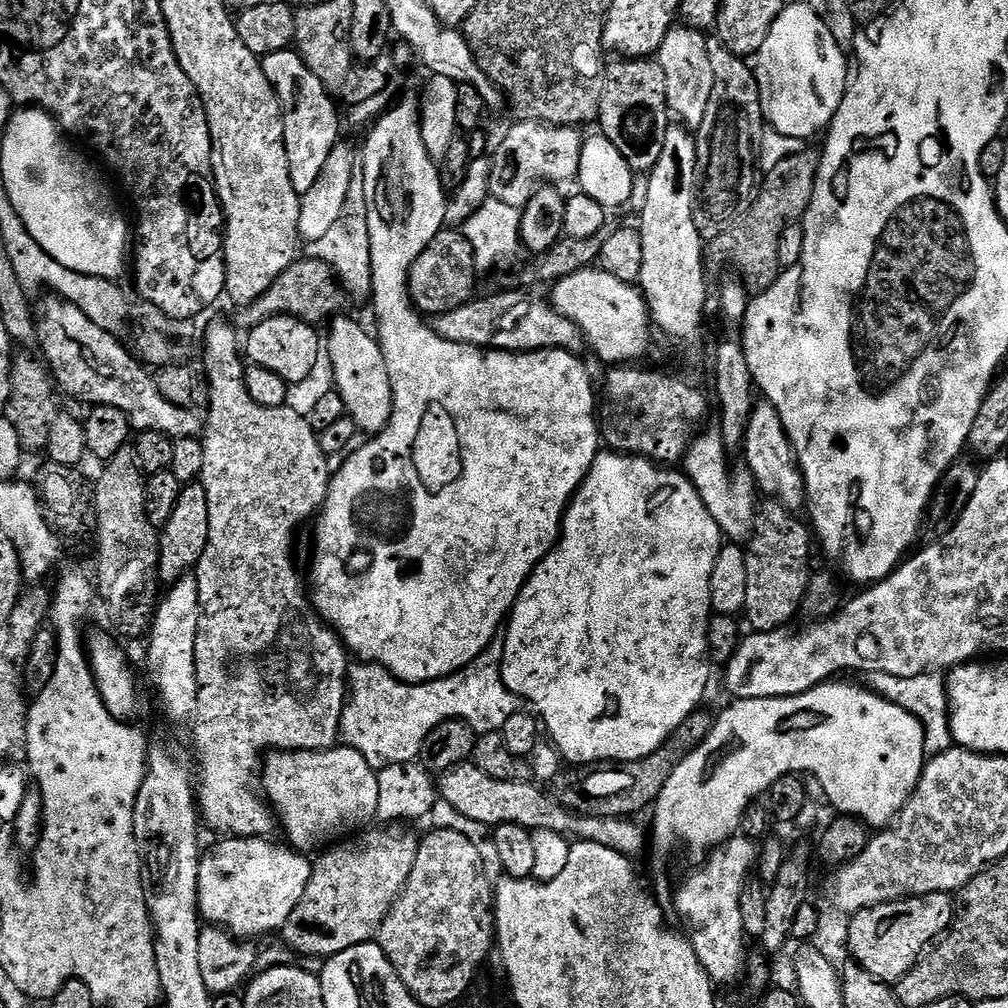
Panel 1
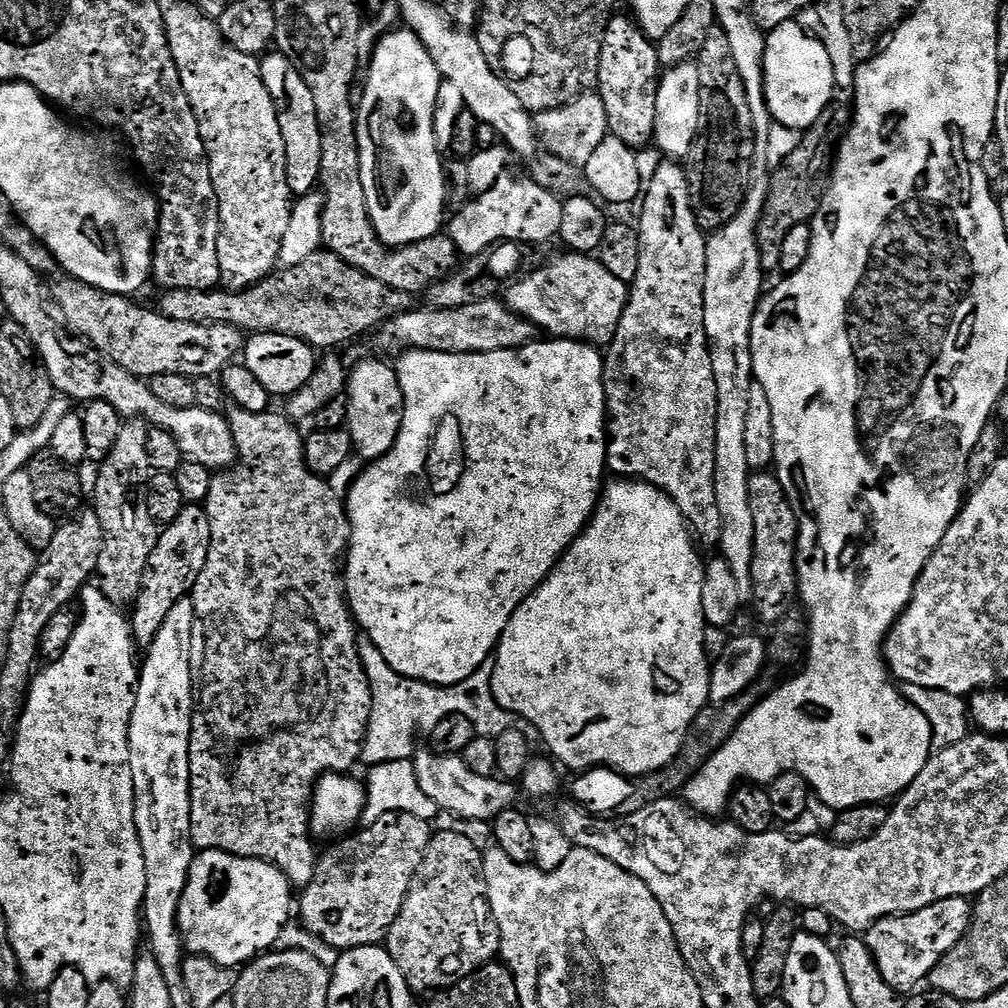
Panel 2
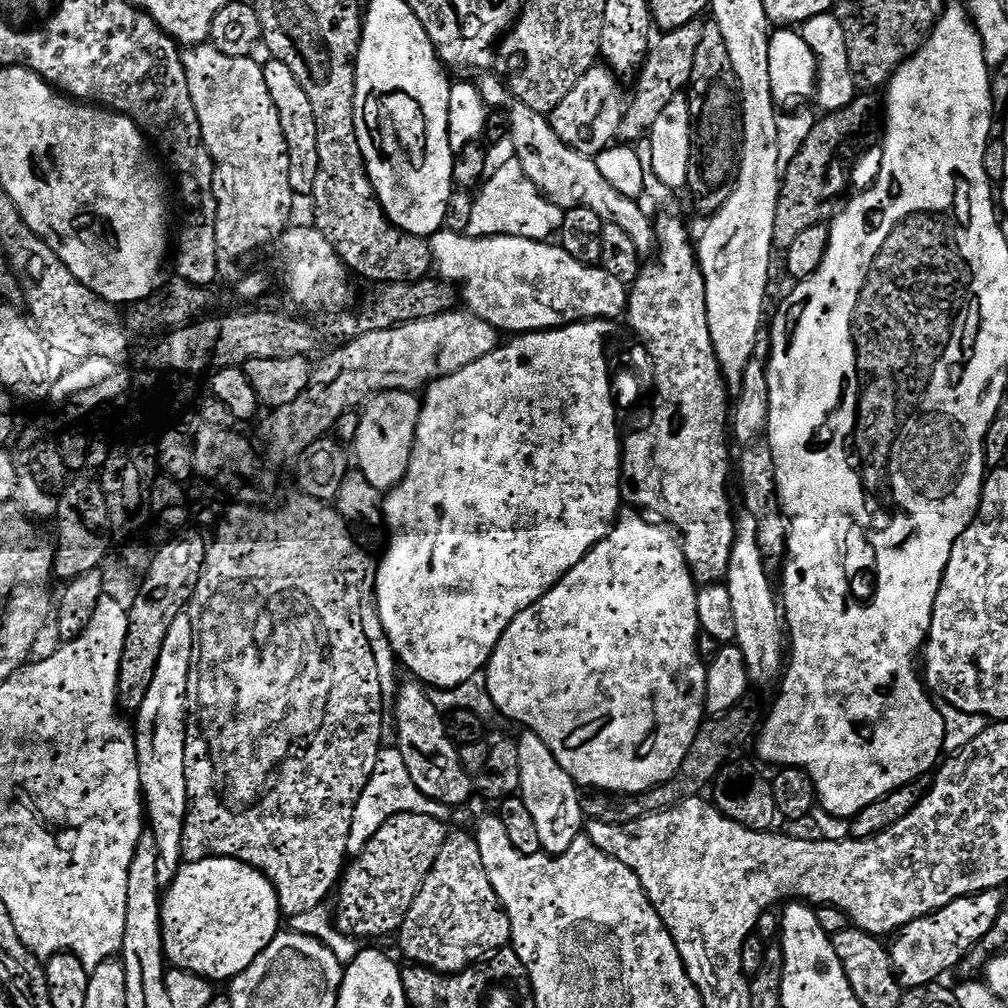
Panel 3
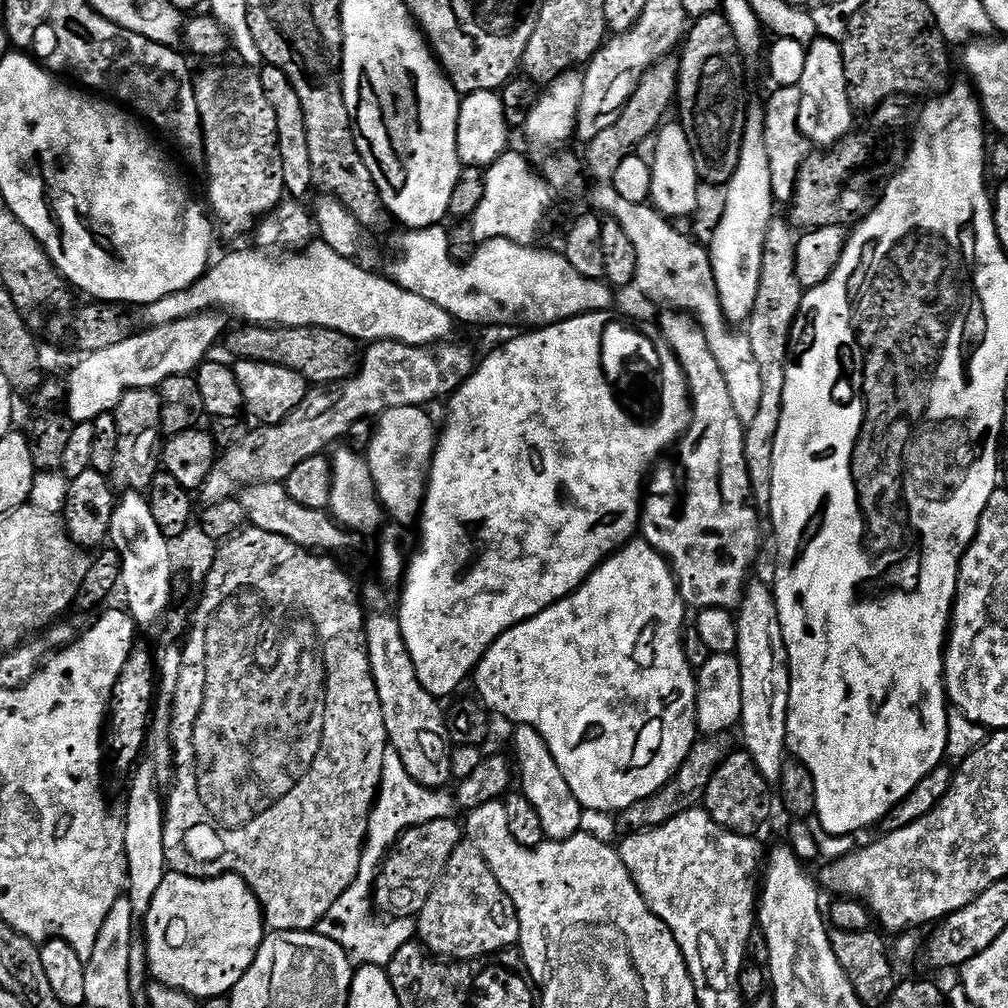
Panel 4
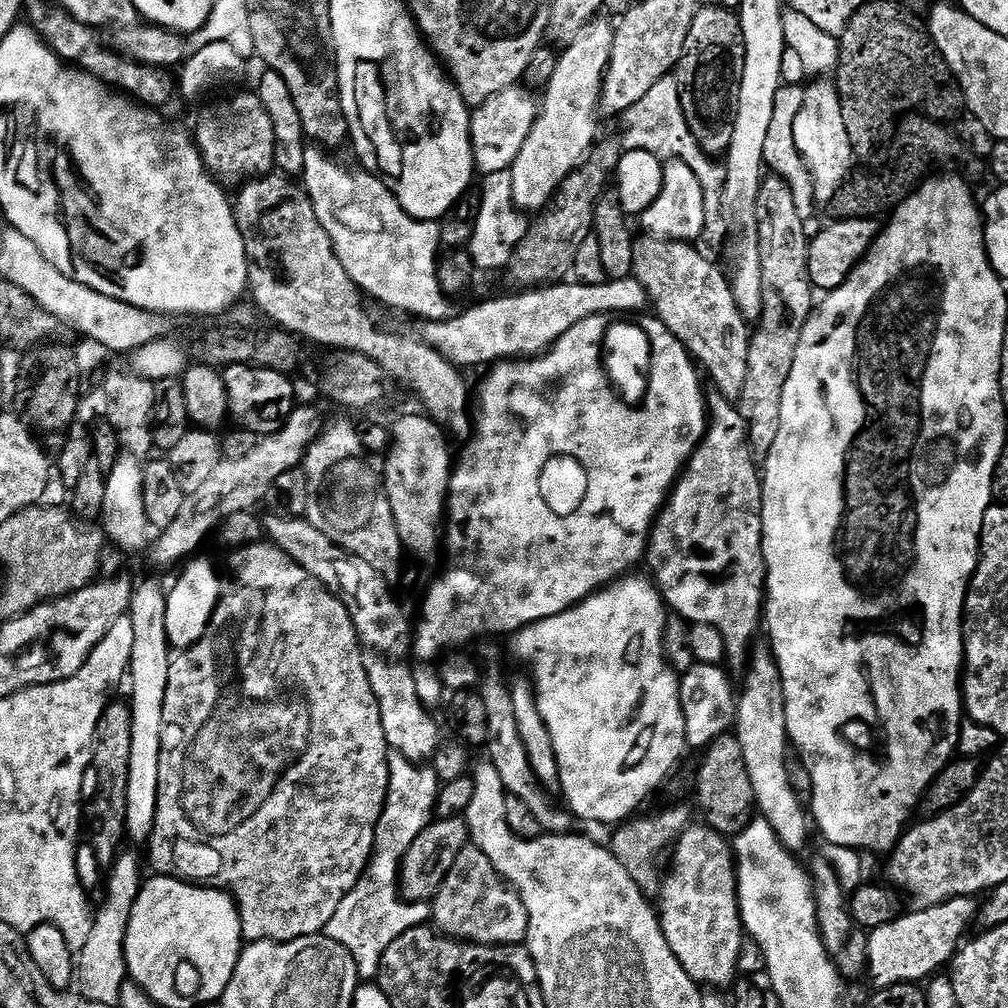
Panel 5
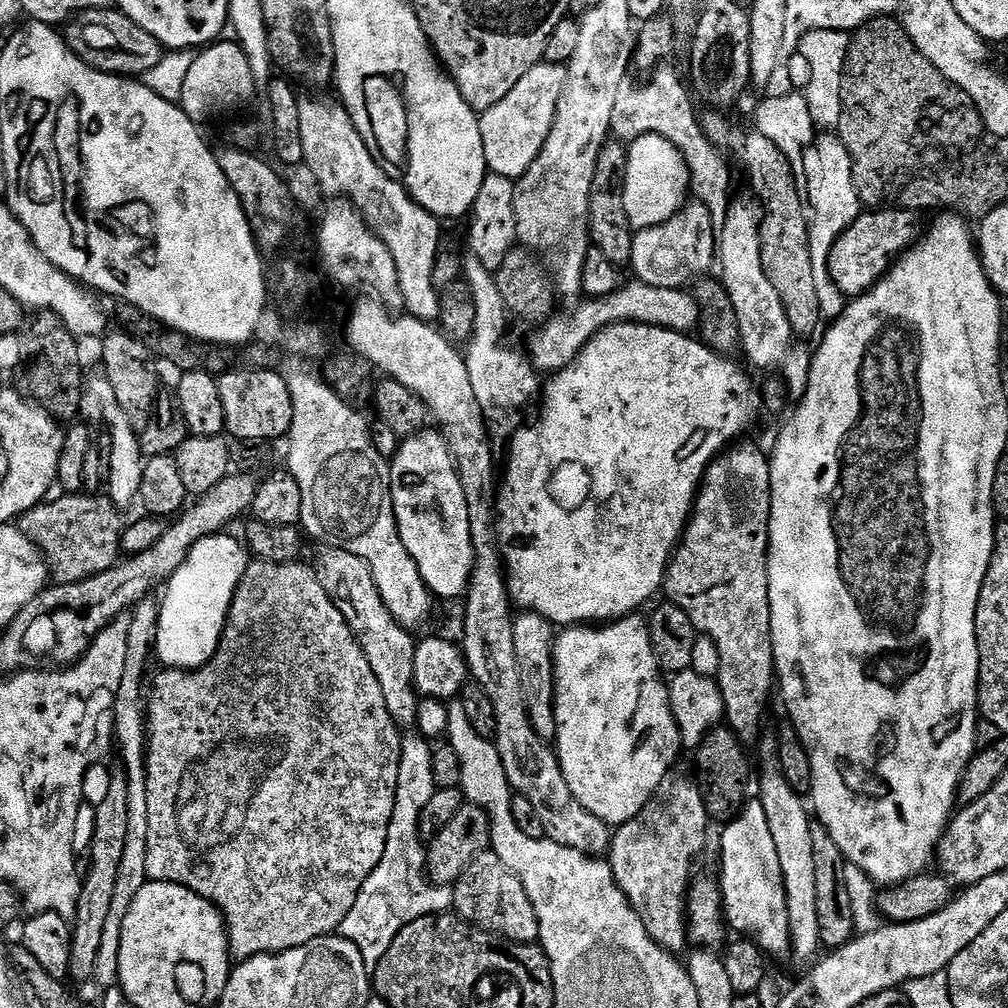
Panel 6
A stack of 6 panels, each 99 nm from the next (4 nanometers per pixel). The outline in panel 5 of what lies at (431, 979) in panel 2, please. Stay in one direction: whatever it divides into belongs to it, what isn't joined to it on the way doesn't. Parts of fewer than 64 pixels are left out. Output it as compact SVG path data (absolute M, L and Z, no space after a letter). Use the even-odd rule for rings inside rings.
M474 846L466 847L458 854L458 862L450 866L450 874L442 882L435 900L431 901L432 920L435 927L445 936L473 944L518 944L523 945L528 938L528 915L519 892L500 875L500 872L486 858L482 850Z

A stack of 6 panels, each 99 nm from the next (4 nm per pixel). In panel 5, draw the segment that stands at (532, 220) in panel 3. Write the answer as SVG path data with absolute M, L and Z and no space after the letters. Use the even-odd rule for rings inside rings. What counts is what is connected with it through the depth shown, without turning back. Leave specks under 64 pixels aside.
M511 171L495 172L484 176L482 182L484 188L479 189L481 210L478 212L477 224L473 228L473 236L466 250L472 255L472 261L481 273L496 272L499 268L500 271L507 269L518 242L522 242L522 238L528 232L529 221L514 202L514 182Z

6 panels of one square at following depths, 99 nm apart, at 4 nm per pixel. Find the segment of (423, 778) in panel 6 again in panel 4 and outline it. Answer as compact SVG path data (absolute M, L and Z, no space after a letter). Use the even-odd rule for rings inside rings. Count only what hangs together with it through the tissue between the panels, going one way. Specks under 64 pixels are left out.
M391 746L388 747L384 755L380 790L376 794L376 803L372 805L372 813L368 815L368 838L364 842L360 869L352 885L344 891L342 898L338 898L338 902L334 902L334 906L330 906L330 910L318 925L320 935L338 942L338 946L342 946L353 965L373 964L384 968L392 961L394 954L402 950L402 946L417 939L416 920L413 917L381 918L374 911L374 885L378 869L396 847L400 835L408 828L435 820L453 819L457 815L455 812L458 812L458 805L451 791L427 788L414 782L414 778L406 774L402 758L398 758Z

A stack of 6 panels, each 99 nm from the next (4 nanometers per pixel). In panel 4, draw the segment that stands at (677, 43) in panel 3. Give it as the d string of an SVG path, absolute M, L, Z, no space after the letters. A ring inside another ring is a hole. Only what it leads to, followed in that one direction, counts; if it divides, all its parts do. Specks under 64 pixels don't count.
M665 58L658 61L638 82L630 102L622 110L618 122L610 126L607 130L602 130L598 138L587 141L585 152L582 152L583 159L586 161L586 168L592 171L593 181L611 181L614 170L618 170L618 165L637 151L636 148L643 140L651 141L660 125L665 119L664 114L668 107L673 107L676 100L676 87L680 77L680 62L676 58ZM664 116L664 117L663 117ZM588 159L588 160L587 160Z

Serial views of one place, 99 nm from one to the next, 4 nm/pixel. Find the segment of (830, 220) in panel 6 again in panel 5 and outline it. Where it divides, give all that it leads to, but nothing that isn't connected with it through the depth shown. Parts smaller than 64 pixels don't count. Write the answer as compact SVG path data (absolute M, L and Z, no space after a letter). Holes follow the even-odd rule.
M820 78L804 88L805 101L794 118L793 140L801 158L808 168L808 175L813 182L813 194L817 205L831 205L836 195L848 183L852 172L852 156L854 149L850 142L850 134L846 134L846 121L842 119L842 102L835 83Z

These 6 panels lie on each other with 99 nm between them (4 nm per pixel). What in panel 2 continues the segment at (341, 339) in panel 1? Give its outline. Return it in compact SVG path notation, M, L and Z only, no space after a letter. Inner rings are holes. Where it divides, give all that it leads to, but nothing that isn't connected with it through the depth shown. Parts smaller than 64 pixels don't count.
M360 360L356 365L351 365L350 371L346 376L346 397L348 396L348 423L346 423L346 429L352 435L353 446L355 448L355 455L361 456L365 462L371 462L374 460L382 459L389 450L396 444L396 439L400 433L400 427L404 421L404 395L402 394L402 386L398 382L396 377L396 369L391 363L383 364L380 360Z

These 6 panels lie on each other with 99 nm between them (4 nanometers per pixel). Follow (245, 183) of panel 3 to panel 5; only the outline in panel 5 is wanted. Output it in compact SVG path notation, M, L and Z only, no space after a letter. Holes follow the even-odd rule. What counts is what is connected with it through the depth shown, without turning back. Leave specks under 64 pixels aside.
M255 91L240 92L229 100L210 105L196 124L194 139L208 171L225 185L240 186L273 171L276 159L274 122L270 122L270 114L266 114L266 106L262 106Z

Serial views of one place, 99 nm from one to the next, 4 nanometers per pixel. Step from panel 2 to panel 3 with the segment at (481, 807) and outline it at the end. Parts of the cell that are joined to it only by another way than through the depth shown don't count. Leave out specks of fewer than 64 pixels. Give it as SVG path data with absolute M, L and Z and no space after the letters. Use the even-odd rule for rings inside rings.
M419 682L412 684L401 683L394 697L396 703L396 740L395 747L399 748L402 758L406 762L406 770L410 770L410 778L414 778L414 786L426 794L426 798L434 798L434 802L442 802L449 806L464 804L474 796L474 780L469 776L460 761L457 745L448 735L445 717L439 708L434 706L429 689Z

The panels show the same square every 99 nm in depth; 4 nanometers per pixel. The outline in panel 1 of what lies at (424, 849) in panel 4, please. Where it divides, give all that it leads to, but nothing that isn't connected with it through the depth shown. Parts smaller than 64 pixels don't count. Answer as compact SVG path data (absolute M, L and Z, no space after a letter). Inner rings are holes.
M404 826L376 827L361 831L351 838L341 839L315 857L310 882L306 886L306 894L302 894L298 906L292 911L290 918L286 918L282 929L284 947L292 949L297 957L322 956L327 958L342 950L350 950L350 946L367 944L377 939L386 914L400 897L401 890L410 878L410 870L414 870L414 858L420 849L421 837L407 832L404 829L407 827Z

